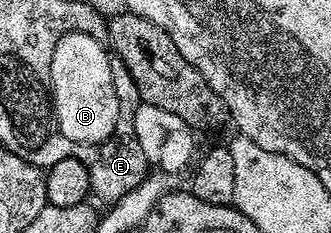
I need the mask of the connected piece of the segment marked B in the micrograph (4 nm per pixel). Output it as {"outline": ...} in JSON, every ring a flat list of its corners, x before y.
{"outline":[[70,32,66,41,62,39,52,67,62,129,66,135,81,139,85,146,97,146,105,142,117,132,122,119,119,97,114,87,111,56,101,43,97,36]]}

